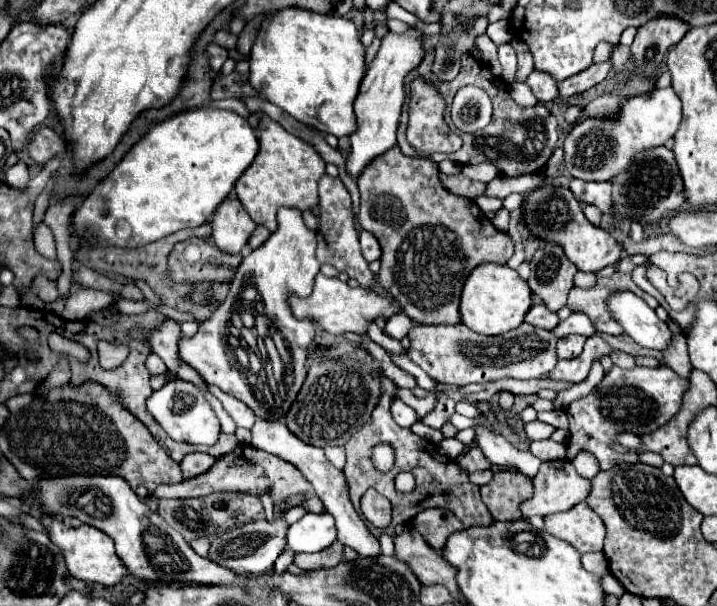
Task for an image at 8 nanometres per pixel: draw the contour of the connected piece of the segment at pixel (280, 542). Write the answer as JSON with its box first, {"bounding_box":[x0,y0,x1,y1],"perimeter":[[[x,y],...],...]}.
{"bounding_box":[209,518,287,574],"perimeter":[[[275,518],[273,522],[267,522],[267,520],[249,522],[245,526],[233,528],[229,532],[213,538],[211,548],[209,548],[209,560],[217,562],[223,568],[235,570],[237,574],[245,574],[245,572],[263,574],[275,564],[277,556],[283,552],[285,532],[287,532],[287,524],[281,518]]]}

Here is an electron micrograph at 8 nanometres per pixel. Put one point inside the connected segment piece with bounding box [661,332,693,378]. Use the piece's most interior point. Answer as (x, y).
(675, 354)

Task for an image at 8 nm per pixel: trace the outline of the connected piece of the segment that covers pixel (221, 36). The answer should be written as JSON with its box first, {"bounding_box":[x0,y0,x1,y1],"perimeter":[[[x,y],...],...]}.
{"bounding_box":[213,30,238,50],"perimeter":[[[220,30],[216,32],[213,38],[213,42],[220,45],[223,48],[226,48],[228,50],[235,49],[237,45],[238,37],[236,35],[233,35],[229,31],[226,30]]]}

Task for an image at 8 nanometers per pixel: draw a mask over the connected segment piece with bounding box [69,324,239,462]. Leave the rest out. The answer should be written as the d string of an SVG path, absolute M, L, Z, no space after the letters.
M87 324L87 348L91 350L91 354L93 354L93 358L87 362L87 364L81 364L81 362L77 362L77 360L69 360L69 368L71 368L71 386L79 386L79 384L83 384L85 380L95 380L95 382L99 382L99 384L103 384L111 394L115 394L117 396L117 400L133 414L133 416L137 416L149 430L151 430L151 434L153 434L153 438L167 450L167 454L175 460L175 462L181 462L183 460L183 456L185 454L189 454L189 452L207 452L207 454L211 454L211 456L223 456L223 454L227 454L227 452L231 452L231 448L235 448L239 442L237 442L237 438L235 438L235 434L231 434L231 436L227 436L225 432L221 432L221 436L219 436L219 440L215 442L215 446L193 446L193 444L177 444L177 442L173 442L165 432L163 432L163 428L159 428L159 424L155 422L155 418L147 412L147 408L145 408L145 398L153 392L151 390L151 386L149 386L149 378L151 378L151 374L147 372L147 368L145 368L145 358L147 358L147 354L149 354L149 350L141 344L141 342L129 342L129 346L135 346L135 348L131 348L131 352L129 352L129 358L119 366L119 368L115 368L115 370L103 370L101 366L99 366L99 358L97 358L97 340L99 340L99 330L105 330L105 328L101 328L101 326L97 326L97 324Z

